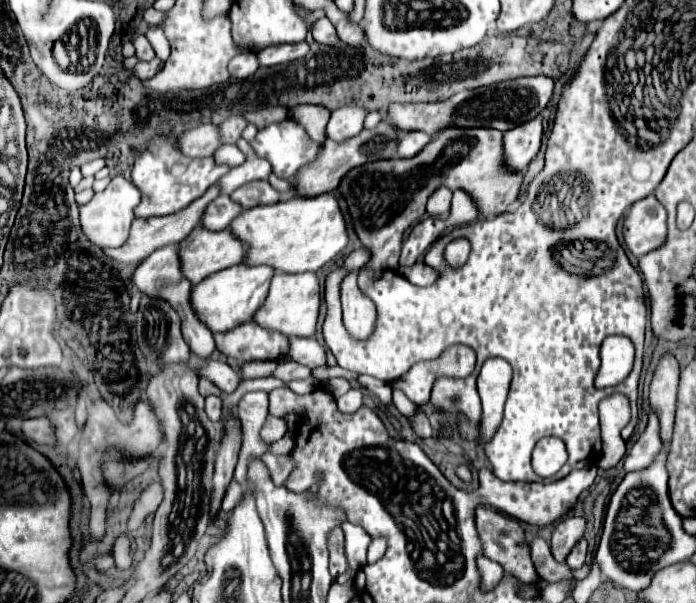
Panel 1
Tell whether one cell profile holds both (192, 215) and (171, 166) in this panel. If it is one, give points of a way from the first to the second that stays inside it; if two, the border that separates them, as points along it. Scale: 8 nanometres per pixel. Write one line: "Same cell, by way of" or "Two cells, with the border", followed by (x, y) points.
Two cells, with the border (136, 218), (146, 219), (178, 213), (194, 202), (194, 200), (203, 196), (210, 186), (217, 184)

